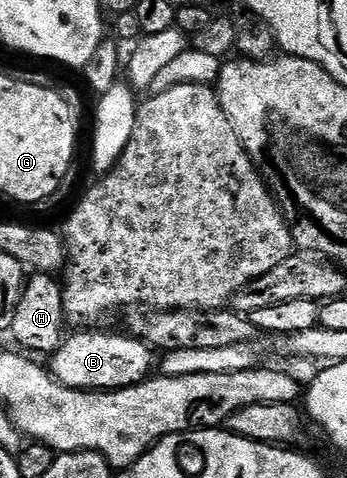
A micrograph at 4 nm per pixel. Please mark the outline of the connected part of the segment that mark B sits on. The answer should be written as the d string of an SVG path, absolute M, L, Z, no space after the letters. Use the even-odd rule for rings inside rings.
M98 331L71 332L63 337L58 350L49 354L49 371L64 387L91 391L127 389L133 385L139 385L155 372L155 350L137 337L131 337L122 331L119 333L94 332Z

